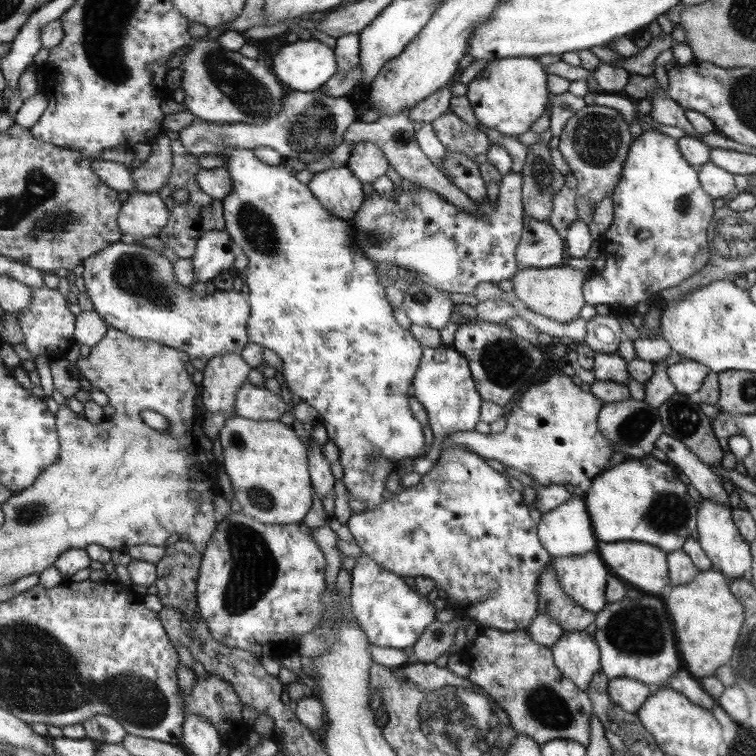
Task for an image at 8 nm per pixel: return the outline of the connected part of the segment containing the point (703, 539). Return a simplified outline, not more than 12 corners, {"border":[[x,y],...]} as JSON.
{"border":[[704,499],[697,541],[728,580],[748,577],[751,548],[729,508]]}

